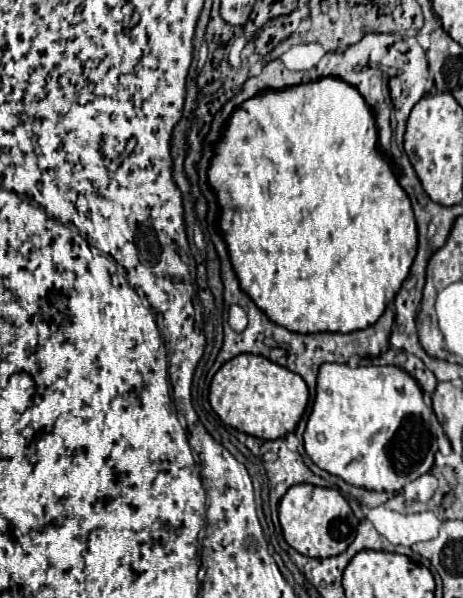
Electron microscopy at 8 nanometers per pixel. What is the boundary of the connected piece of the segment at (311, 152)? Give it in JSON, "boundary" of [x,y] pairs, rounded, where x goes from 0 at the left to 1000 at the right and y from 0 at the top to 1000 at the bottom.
{"boundary":[[[726,125],[695,129],[678,139],[648,139],[644,145],[613,145],[609,152],[575,149],[557,159],[531,166],[479,209],[479,229],[462,242],[462,263],[449,279],[449,306],[467,323],[479,360],[475,380],[484,386],[484,403],[492,410],[497,436],[505,457],[518,470],[523,487],[540,493],[557,517],[566,517],[583,537],[639,554],[639,557],[691,557],[691,554],[730,554],[760,557],[773,550],[790,550],[816,537],[829,523],[838,503],[847,503],[881,460],[881,450],[898,430],[898,370],[890,356],[886,333],[877,319],[855,303],[842,276],[834,273],[825,253],[816,249],[816,212],[808,206],[808,186],[790,166],[782,166],[769,145],[756,139],[739,139]]]}

